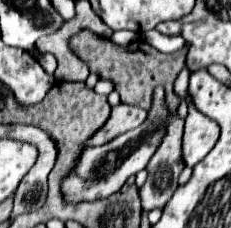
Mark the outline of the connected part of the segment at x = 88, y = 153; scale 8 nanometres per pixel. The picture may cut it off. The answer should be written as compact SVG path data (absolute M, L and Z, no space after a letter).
M158 88L154 94L154 106L148 112L148 120L142 126L114 138L112 142L108 142L104 146L82 150L76 166L60 182L60 192L64 194L64 200L68 204L92 202L92 200L108 198L110 194L118 192L132 174L138 174L146 166L146 162L150 160L150 154L154 154L158 142L162 140L168 120L170 120L170 116L166 114L166 110L162 106L162 88Z

